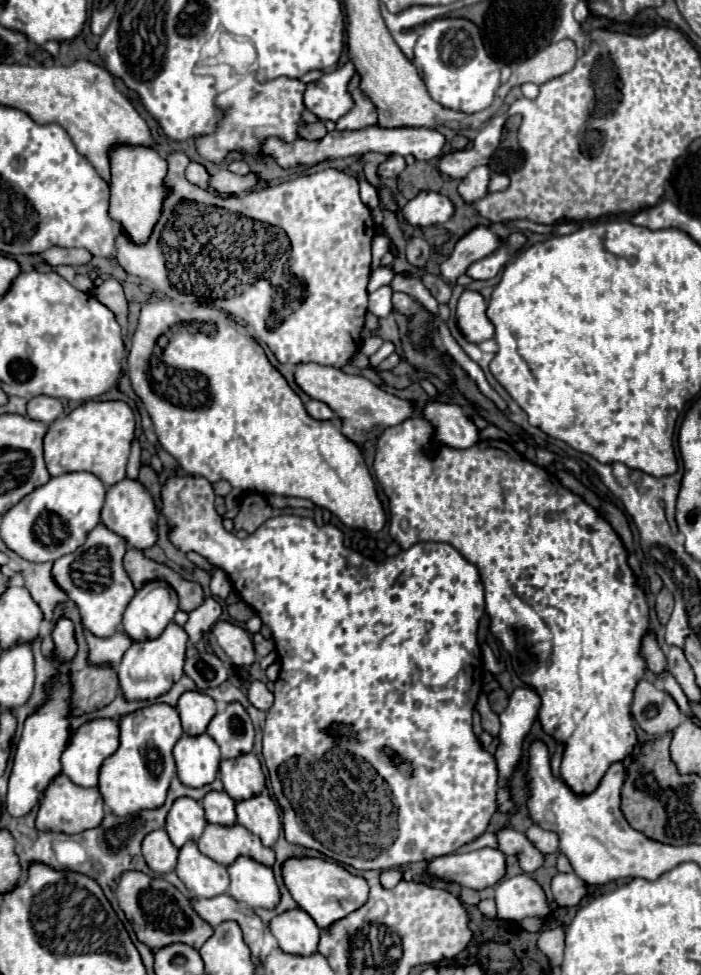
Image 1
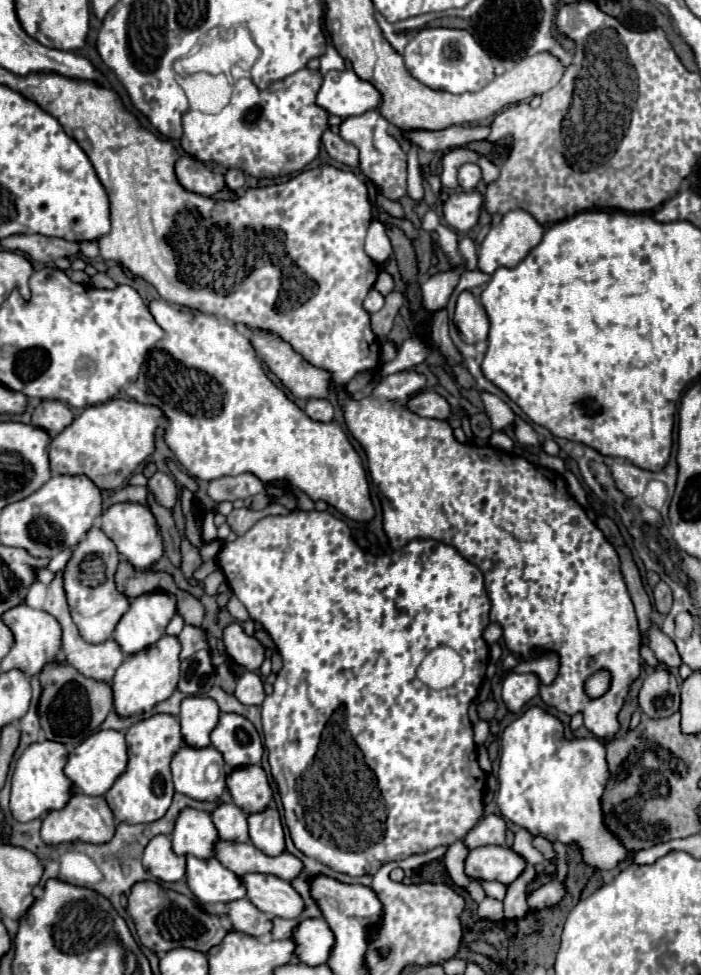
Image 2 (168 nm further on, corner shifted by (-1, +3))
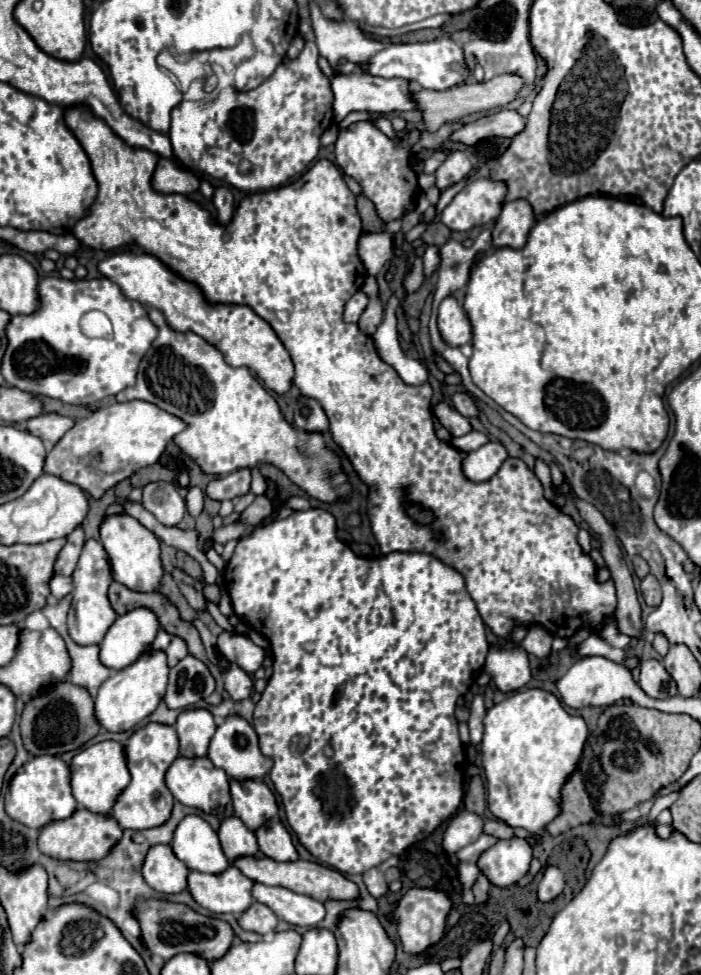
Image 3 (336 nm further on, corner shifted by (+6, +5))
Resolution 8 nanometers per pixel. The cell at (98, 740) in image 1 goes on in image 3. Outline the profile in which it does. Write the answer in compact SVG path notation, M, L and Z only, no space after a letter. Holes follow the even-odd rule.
M112 739L94 743L82 749L78 755L74 755L70 763L70 773L72 773L72 781L70 781L72 795L76 797L78 805L94 813L104 813L104 815L110 815L116 797L130 783L130 773L128 773L126 757L124 757L124 745Z

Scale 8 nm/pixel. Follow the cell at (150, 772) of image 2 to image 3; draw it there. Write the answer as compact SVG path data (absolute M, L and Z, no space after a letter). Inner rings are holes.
M148 723L128 737L124 751L126 751L126 763L132 781L116 799L116 805L112 807L112 817L120 823L122 829L140 831L140 829L158 827L170 817L174 805L174 797L164 785L164 771L178 757L176 729L164 723Z

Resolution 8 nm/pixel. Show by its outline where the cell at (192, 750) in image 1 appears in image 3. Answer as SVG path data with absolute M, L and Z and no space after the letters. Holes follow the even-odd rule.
M176 757L176 761L172 761L166 771L166 785L176 801L188 807L202 809L206 813L220 811L230 801L228 777L222 769L216 769L212 761L208 761L208 757Z

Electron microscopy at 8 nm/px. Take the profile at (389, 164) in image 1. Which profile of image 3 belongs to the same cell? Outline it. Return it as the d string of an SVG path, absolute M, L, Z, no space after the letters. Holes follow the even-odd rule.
M358 121L350 125L348 129L340 131L334 143L336 145L336 165L348 177L356 179L362 185L364 195L376 205L378 215L386 223L398 219L404 211L414 209L412 199L416 199L416 193L418 193L418 179L408 165L408 155L416 139L418 139L418 131L410 131L400 141L392 141L374 125L374 121Z

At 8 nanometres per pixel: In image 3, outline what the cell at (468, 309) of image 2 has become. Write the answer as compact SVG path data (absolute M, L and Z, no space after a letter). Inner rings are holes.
M446 297L440 303L438 327L442 339L450 347L462 347L472 341L472 325L468 321L468 315L464 313L464 307L454 297Z

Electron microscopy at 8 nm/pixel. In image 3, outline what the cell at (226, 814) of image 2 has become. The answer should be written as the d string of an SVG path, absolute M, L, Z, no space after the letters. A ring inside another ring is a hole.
M236 815L222 819L218 837L220 837L220 845L224 849L224 855L228 857L230 863L242 855L258 855L260 853L254 831L250 831Z

